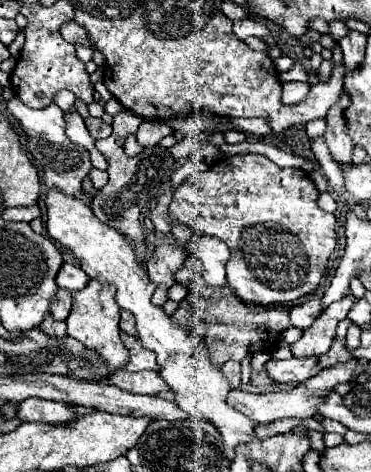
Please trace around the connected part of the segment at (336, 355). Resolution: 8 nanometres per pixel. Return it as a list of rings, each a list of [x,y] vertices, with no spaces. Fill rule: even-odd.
[[[343,319],[339,323],[337,341],[331,345],[329,353],[307,357],[307,359],[295,359],[295,357],[285,359],[285,361],[269,359],[265,363],[265,371],[269,373],[271,379],[275,379],[279,383],[303,383],[309,379],[309,375],[315,375],[325,367],[349,361],[351,355],[347,351],[341,351],[341,349],[343,349],[343,341],[345,341],[345,331],[349,329],[351,323],[353,323],[351,319]]]

